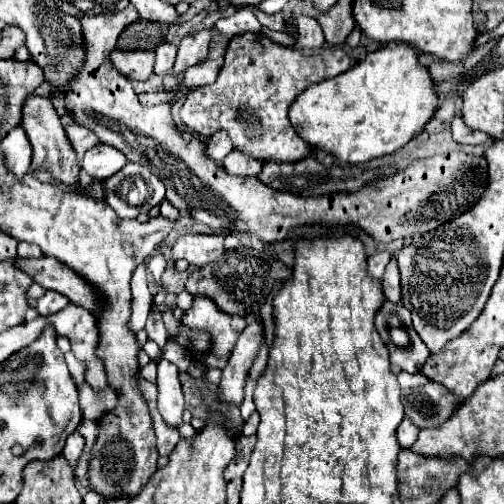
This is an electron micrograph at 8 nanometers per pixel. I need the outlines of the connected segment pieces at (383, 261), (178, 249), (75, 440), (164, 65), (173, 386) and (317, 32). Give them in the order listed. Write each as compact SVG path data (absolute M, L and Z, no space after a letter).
M377 252L377 254L369 256L369 274L373 274L373 278L379 280L391 258L393 258L391 252Z
M185 234L173 244L173 258L185 258L191 264L205 266L225 254L223 234Z
M75 432L73 436L67 438L67 444L65 444L65 448L63 448L63 456L65 456L67 462L75 468L77 462L79 462L79 458L83 456L83 450L85 450L85 438L83 438L79 432Z
M163 42L161 46L157 46L155 50L155 74L163 74L163 72L169 72L173 68L173 62L175 62L175 56L177 56L177 46L171 44L171 42Z
M159 360L159 374L157 374L157 388L159 388L159 412L167 426L179 428L183 424L185 410L184 394L179 384L179 370L169 360Z
M297 16L295 18L295 24L299 28L299 46L303 48L311 48L311 50L317 50L321 46L325 46L325 38L323 38L323 30L319 26L319 22L315 18L309 18L309 16Z

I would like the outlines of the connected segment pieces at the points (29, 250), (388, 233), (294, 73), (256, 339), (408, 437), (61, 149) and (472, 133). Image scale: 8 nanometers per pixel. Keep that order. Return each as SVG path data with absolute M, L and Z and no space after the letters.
M19 242L19 246L17 246L17 256L23 256L23 258L33 256L33 258L37 258L37 256L41 256L41 250L39 250L39 246L35 246L35 244Z
M129 4L125 10L119 10L115 14L101 14L101 16L85 16L81 18L81 30L83 30L83 48L85 48L85 62L77 76L69 80L63 86L63 98L65 98L65 110L73 118L77 126L85 126L91 132L95 132L97 140L101 144L115 146L121 150L129 162L137 162L141 166L147 166L155 176L159 176L167 188L167 200L177 210L189 210L191 216L197 222L203 222L211 230L235 230L235 232L251 232L257 234L263 242L279 242L287 238L287 232L293 226L301 224L325 224L325 226L337 226L337 224L357 224L363 228L375 242L389 244L397 238L415 238L425 232L429 232L435 226L441 226L443 222L449 222L451 218L463 214L467 206L473 206L479 192L483 192L485 180L487 180L487 162L483 156L473 156L465 152L451 152L441 156L431 156L423 160L415 160L403 170L397 170L393 176L379 182L379 186L369 186L367 190L359 190L355 194L331 194L331 196L295 196L289 192L273 190L271 186L255 180L247 182L247 178L231 178L221 164L207 160L203 154L203 144L189 132L183 132L175 126L171 118L171 104L157 104L153 108L141 106L137 100L137 94L131 88L131 82L123 78L109 60L109 54L115 48L115 42L119 34L139 18L137 10Z
M245 32L239 36L233 36L227 52L225 52L225 64L219 70L219 76L215 80L215 84L211 86L199 86L183 104L181 108L181 120L195 132L203 134L203 136L211 136L215 132L227 132L233 148L249 154L253 158L257 158L259 162L299 162L303 158L307 158L313 150L313 146L309 142L305 142L295 128L289 122L289 106L295 102L295 98L311 84L315 82L323 82L327 78L333 78L345 70L349 70L351 60L349 56L343 52L343 48L339 46L327 46L321 48L321 52L313 52L309 56L305 56L303 52L299 52L297 48L289 48L289 46L281 46L275 44L273 40L269 40L267 36L263 36L261 32L253 34L253 32Z
M249 320L247 328L239 336L227 366L223 368L221 382L217 388L217 398L225 406L239 406L243 402L243 386L245 386L245 376L253 364L255 352L263 340L263 326L257 320Z
M403 418L403 422L401 422L399 428L397 428L399 446L401 446L401 448L411 448L413 442L417 440L417 434L419 434L419 428L415 428L415 424L413 424L409 418Z
M29 94L23 102L23 118L21 118L21 126L31 142L33 148L33 166L31 168L45 168L49 170L59 182L71 186L71 188L79 188L79 164L75 158L75 152L71 150L71 144L65 136L63 124L51 104L49 98L45 96L35 96Z
M459 116L453 118L453 122L451 122L451 132L453 132L453 140L459 142L459 144L473 144L473 146L477 146L477 144L487 144L489 140L493 140L493 138L491 138L489 134L485 134L485 132L467 128Z

